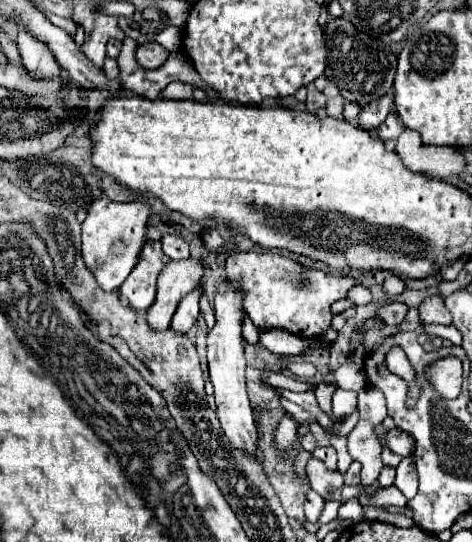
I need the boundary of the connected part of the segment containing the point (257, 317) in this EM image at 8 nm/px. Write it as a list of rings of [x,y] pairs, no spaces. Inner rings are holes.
[[[272,252],[231,253],[226,260],[227,278],[244,290],[244,310],[258,330],[286,330],[300,338],[316,338],[330,328],[332,304],[344,300],[348,290],[358,284],[354,276],[334,276],[326,270],[302,266],[286,256]]]

